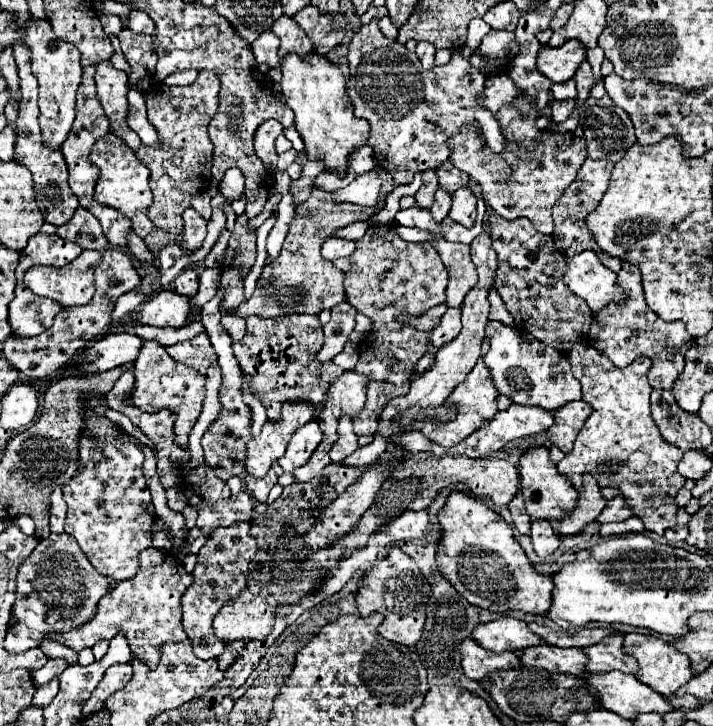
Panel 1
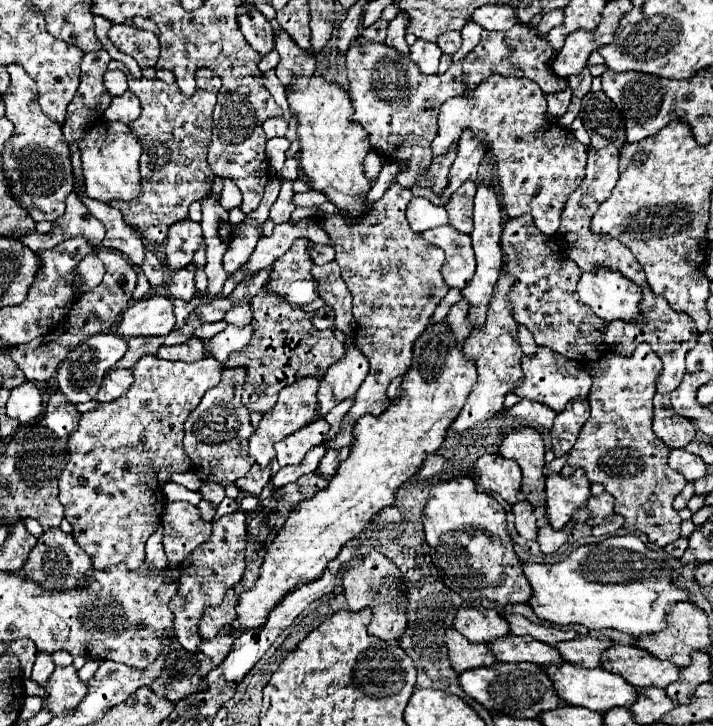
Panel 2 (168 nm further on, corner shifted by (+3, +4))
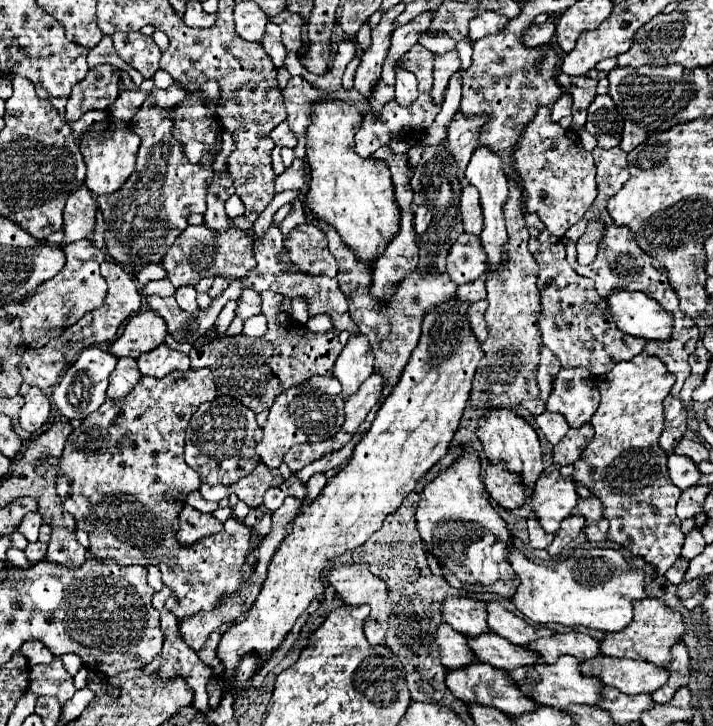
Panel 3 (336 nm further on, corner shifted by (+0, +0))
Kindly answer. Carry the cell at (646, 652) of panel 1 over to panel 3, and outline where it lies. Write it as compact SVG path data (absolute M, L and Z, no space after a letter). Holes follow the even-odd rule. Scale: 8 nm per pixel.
M595 656L591 660L585 660L581 662L579 672L583 676L599 678L607 686L615 686L623 694L651 694L669 678L669 672L665 668L651 662L611 656Z

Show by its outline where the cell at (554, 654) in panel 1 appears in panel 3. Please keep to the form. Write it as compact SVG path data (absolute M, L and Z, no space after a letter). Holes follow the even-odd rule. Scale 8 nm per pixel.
M485 632L479 636L467 636L467 644L469 648L473 648L473 654L477 656L479 662L487 662L499 670L513 670L517 666L529 666L529 664L539 662L535 652L515 646L509 640L493 632Z

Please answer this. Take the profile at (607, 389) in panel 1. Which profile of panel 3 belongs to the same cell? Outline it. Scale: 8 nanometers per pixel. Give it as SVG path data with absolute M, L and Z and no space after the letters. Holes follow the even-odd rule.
M647 352L599 376L601 402L591 416L595 438L573 464L573 480L589 488L603 504L603 516L609 520L607 540L649 562L655 568L653 576L663 576L675 564L685 540L681 520L675 516L681 490L669 480L667 452L657 444L663 430L663 400L673 384L675 376Z

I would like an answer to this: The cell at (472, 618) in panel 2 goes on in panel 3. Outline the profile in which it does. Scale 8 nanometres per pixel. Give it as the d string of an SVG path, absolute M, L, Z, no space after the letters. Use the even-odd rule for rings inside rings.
M451 596L441 602L443 620L461 634L483 634L487 628L487 610L485 602L469 598L469 596Z

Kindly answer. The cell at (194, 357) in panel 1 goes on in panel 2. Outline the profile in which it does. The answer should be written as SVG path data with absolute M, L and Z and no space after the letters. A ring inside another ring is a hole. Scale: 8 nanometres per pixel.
M192 336L190 340L186 340L184 344L178 346L162 346L156 352L158 358L162 360L182 360L182 362L198 362L202 358L206 358L204 352L204 342L196 336Z

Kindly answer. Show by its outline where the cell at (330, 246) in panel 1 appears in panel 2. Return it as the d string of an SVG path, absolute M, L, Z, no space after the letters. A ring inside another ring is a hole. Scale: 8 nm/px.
M312 246L310 248L310 256L316 264L326 264L326 262L332 262L334 256L336 256L336 250L332 246Z

